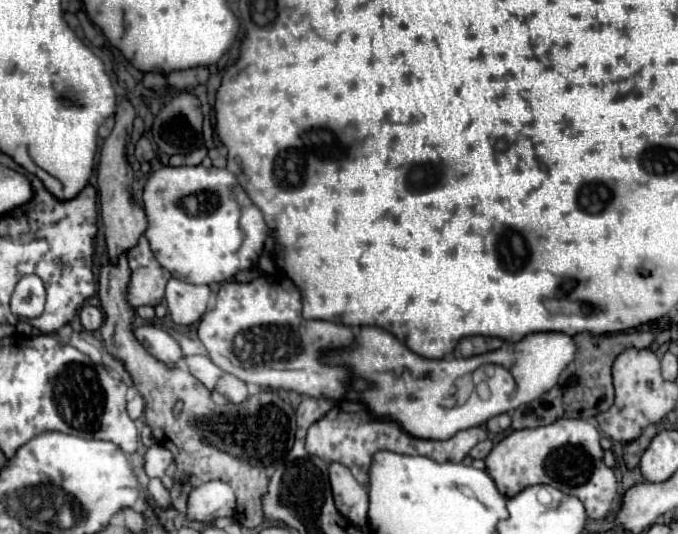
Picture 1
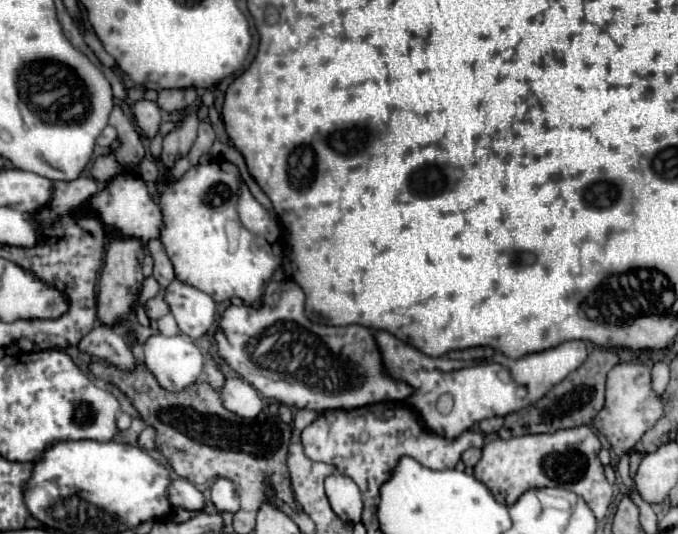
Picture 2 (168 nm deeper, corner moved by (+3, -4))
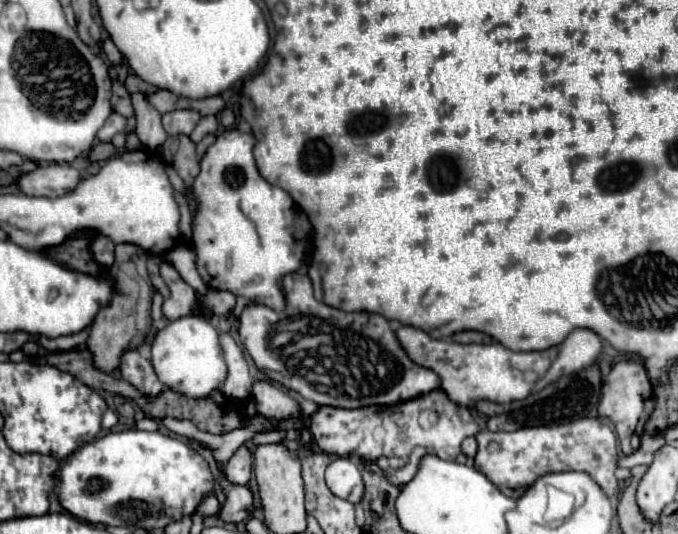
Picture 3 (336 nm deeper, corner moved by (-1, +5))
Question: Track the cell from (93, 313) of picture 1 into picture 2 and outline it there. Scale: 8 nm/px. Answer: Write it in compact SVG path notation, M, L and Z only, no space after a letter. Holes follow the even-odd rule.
M95 325L95 329L81 339L77 345L79 351L105 359L113 367L121 367L121 371L133 371L139 359L133 355L133 349L123 341L123 337L105 325Z

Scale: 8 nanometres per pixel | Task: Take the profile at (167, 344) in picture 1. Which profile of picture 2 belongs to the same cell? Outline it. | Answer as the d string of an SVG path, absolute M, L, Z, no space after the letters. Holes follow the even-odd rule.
M157 333L149 337L147 343L143 345L143 363L153 373L157 383L161 383L161 387L165 387L167 391L183 391L185 387L191 387L193 383L203 379L205 357L203 351L197 347L197 343L191 341L189 337L185 335L165 337Z

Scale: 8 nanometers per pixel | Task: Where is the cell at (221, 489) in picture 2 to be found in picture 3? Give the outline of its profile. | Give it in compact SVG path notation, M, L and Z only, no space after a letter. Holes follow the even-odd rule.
M245 444L227 462L225 476L231 484L239 484L239 486L249 484L249 478L251 478L251 452Z

